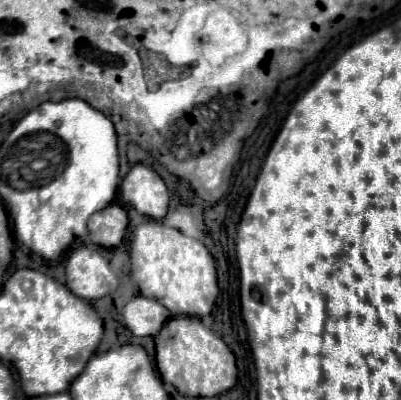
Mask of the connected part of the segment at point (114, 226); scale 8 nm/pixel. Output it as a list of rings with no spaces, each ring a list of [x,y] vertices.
[[[111,204],[89,218],[89,236],[97,246],[119,246],[127,228],[127,212],[119,204]]]

